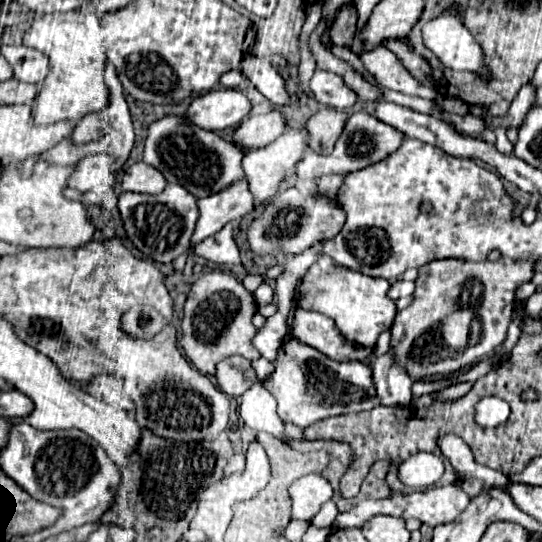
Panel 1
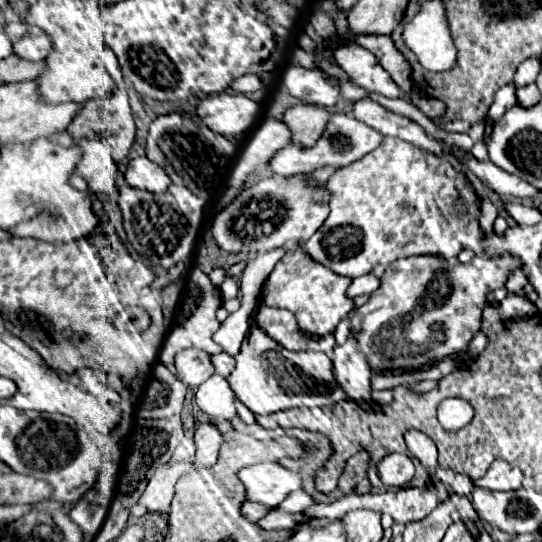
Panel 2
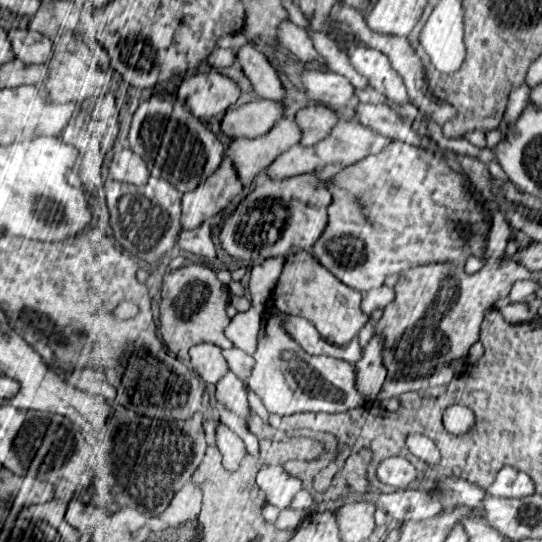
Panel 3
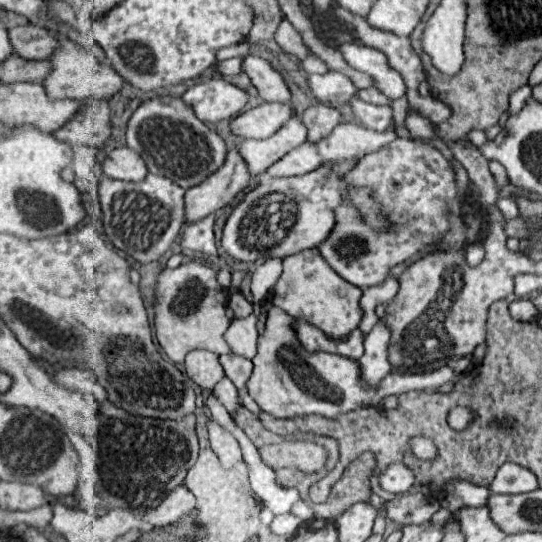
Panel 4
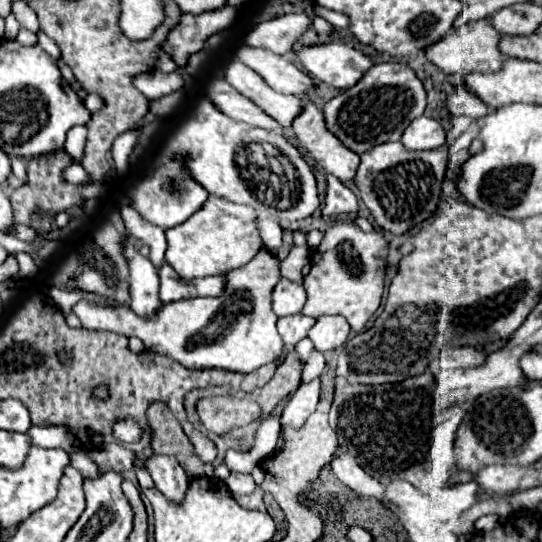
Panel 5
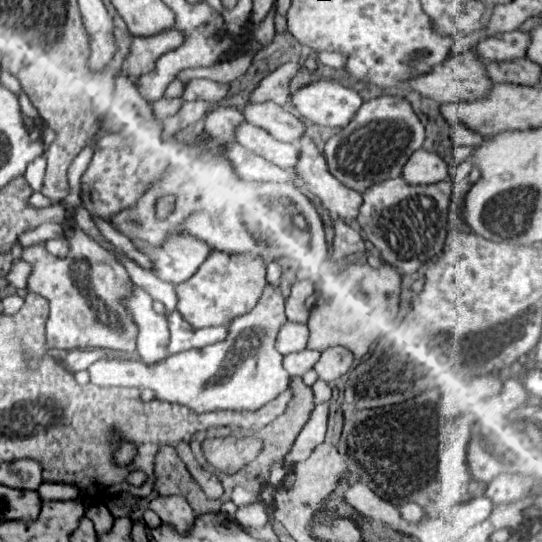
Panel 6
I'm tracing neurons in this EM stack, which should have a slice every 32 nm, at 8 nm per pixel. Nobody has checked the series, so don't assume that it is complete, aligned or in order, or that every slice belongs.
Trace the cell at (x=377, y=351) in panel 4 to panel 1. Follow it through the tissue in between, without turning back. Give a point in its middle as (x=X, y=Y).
(x=393, y=385)

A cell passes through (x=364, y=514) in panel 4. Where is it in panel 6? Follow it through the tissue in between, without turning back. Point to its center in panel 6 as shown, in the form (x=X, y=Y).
(x=174, y=510)

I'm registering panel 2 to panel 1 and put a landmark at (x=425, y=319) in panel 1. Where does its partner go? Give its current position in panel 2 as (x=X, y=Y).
(x=384, y=316)

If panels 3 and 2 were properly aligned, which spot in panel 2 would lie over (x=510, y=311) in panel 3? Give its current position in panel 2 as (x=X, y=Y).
(x=510, y=303)

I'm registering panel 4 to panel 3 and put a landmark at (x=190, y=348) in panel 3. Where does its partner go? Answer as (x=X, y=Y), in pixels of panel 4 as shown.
(x=187, y=354)

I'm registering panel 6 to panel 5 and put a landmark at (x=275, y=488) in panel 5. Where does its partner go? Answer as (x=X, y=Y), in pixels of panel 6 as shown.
(x=286, y=520)

